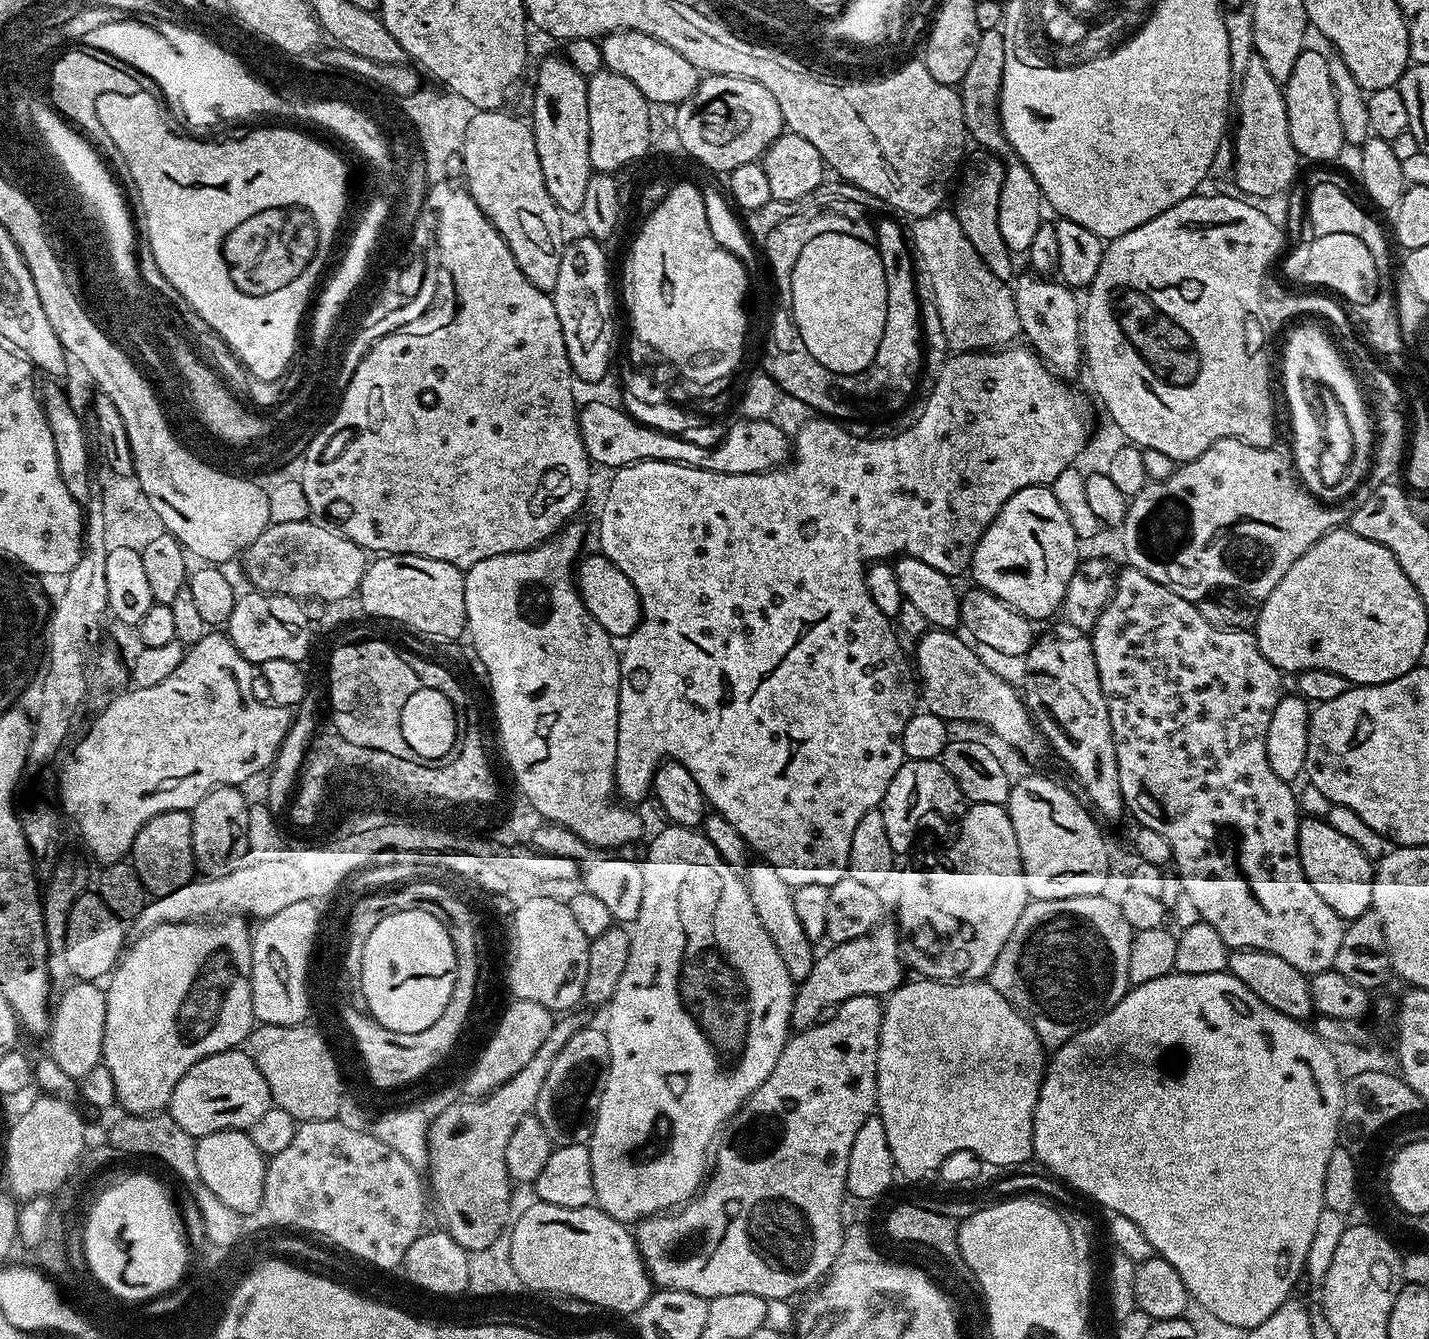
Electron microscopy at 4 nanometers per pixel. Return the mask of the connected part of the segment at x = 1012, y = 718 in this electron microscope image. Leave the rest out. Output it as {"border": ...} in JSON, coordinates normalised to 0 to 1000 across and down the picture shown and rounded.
{"border":[[[650,471],[640,479],[646,528],[661,539],[681,538],[683,541],[689,541],[701,555],[712,559],[718,567],[729,567],[732,553],[719,534],[719,527],[714,518],[712,515],[710,517],[698,503],[693,502],[683,491],[684,485],[679,480],[674,481],[669,474],[666,471]]]}

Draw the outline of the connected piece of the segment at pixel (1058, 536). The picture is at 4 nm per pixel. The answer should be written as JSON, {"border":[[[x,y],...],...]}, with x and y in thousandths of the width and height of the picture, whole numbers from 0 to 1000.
{"border":[[[730,361],[721,363],[718,366],[712,366],[712,369],[705,373],[694,392],[687,399],[680,414],[679,428],[683,432],[681,433],[682,438],[689,439],[720,463],[727,465],[744,452],[749,432],[753,427],[753,409],[754,404],[752,393],[749,387],[746,387],[746,381],[740,378],[740,372],[738,372],[735,364]]]}

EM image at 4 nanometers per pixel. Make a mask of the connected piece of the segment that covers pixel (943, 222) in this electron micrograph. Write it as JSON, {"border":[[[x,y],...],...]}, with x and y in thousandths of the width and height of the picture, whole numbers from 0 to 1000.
{"border":[[[663,157],[652,158],[649,161],[639,164],[638,167],[637,182],[645,198],[646,205],[647,203],[650,211],[652,211],[652,218],[655,220],[654,229],[656,237],[659,237],[659,246],[662,249],[664,261],[667,264],[671,264],[707,258],[710,255],[708,253],[714,250],[709,216],[703,210],[699,209],[689,198],[689,193],[684,190],[682,184],[679,184],[679,181],[675,176],[675,173],[669,161],[666,158],[663,158]]]}

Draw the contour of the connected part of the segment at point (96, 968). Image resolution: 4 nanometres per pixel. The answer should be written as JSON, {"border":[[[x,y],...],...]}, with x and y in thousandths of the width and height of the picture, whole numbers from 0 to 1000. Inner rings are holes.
{"border":[[[66,665],[62,666],[59,669],[59,667],[54,668],[48,680],[46,692],[45,706],[49,729],[56,733],[72,733],[85,716],[88,708],[87,693],[87,688],[80,684],[77,677],[74,677],[74,674],[71,674]]]}

